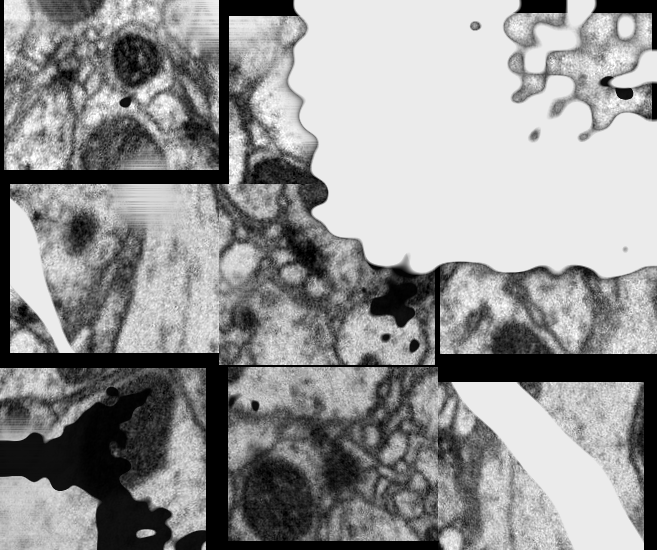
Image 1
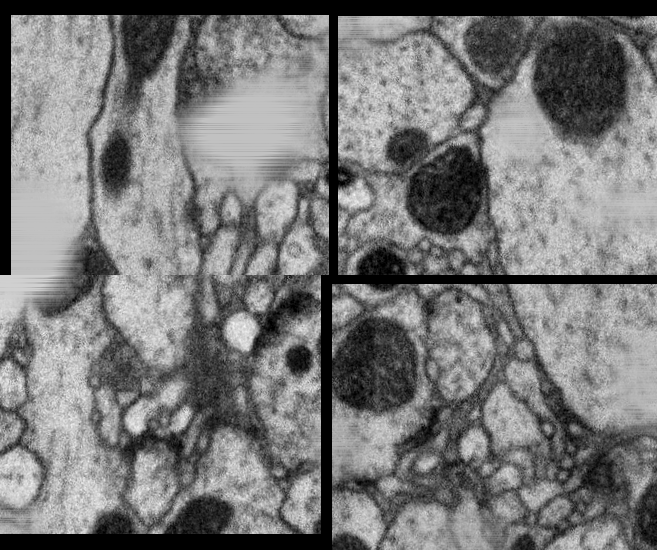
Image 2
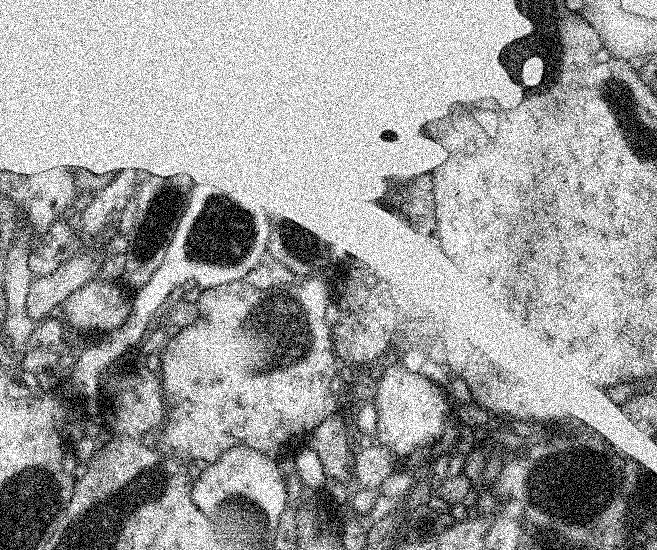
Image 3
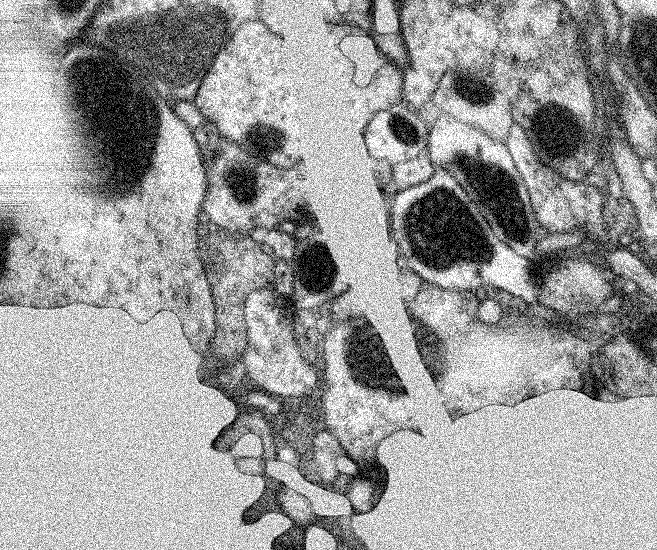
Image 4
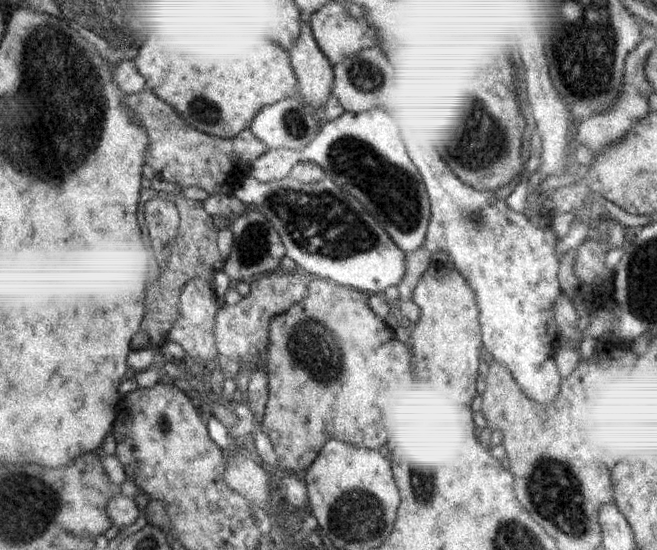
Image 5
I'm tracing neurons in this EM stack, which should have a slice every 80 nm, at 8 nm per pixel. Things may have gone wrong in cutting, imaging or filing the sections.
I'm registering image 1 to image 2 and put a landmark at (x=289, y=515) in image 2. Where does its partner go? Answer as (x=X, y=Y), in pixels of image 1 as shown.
(x=419, y=356)

